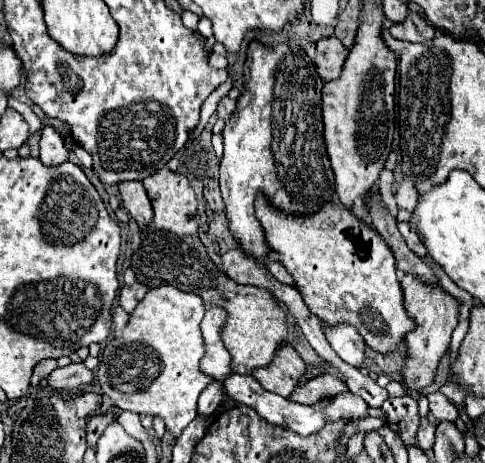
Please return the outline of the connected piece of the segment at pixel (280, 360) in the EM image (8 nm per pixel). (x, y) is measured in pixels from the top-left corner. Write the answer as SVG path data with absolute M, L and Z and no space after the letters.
M283 343L271 363L263 369L255 369L253 377L257 377L257 381L261 381L261 385L265 385L265 389L281 395L281 397L289 397L291 391L297 387L301 373L305 371L305 361L299 357L299 353L293 349L293 345Z

